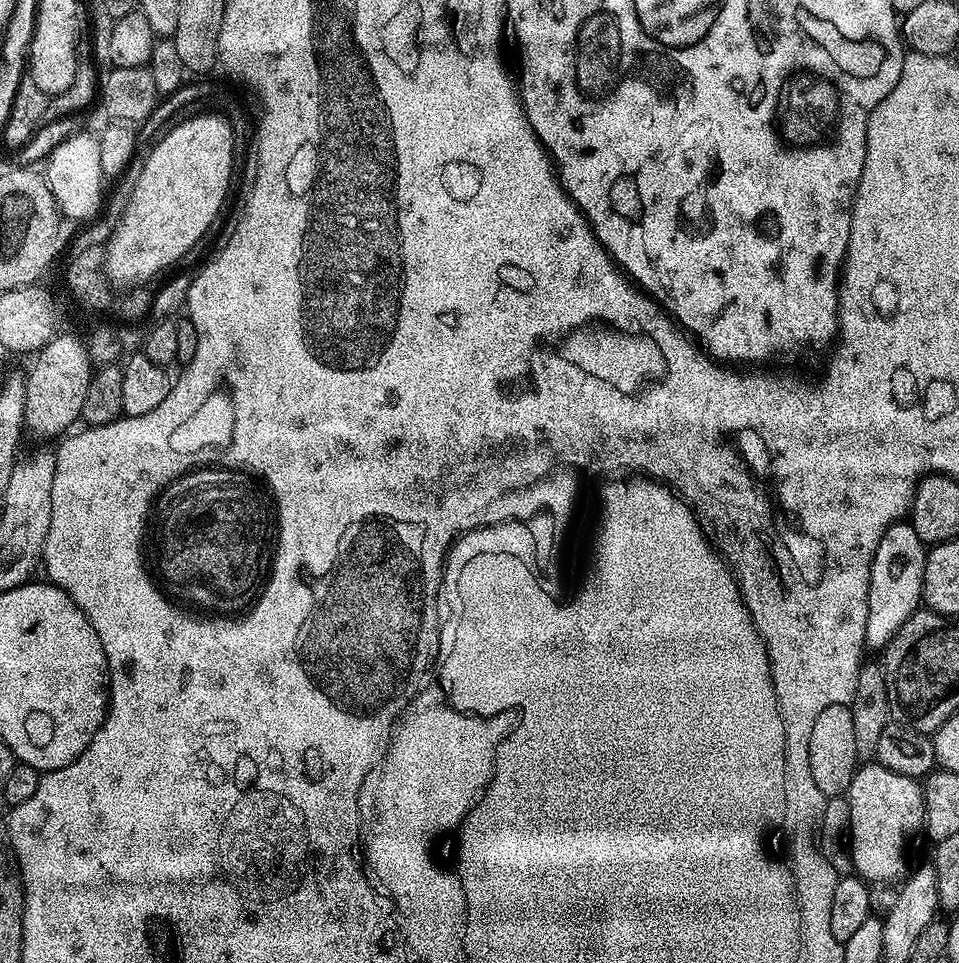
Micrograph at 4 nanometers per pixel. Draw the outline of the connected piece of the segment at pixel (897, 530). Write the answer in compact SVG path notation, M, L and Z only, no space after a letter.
M911 523L891 524L872 559L870 594L863 643L883 650L898 634L898 630L921 607L924 595L924 562L926 546L918 538Z

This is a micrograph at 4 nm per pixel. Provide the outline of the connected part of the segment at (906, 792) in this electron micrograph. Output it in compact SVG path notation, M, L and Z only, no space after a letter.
M875 762L865 764L868 764L865 768L856 768L846 791L852 864L856 867L855 875L861 880L872 884L891 884L905 875L904 847L908 844L912 828L919 829L923 825L924 793L913 777L894 774Z

